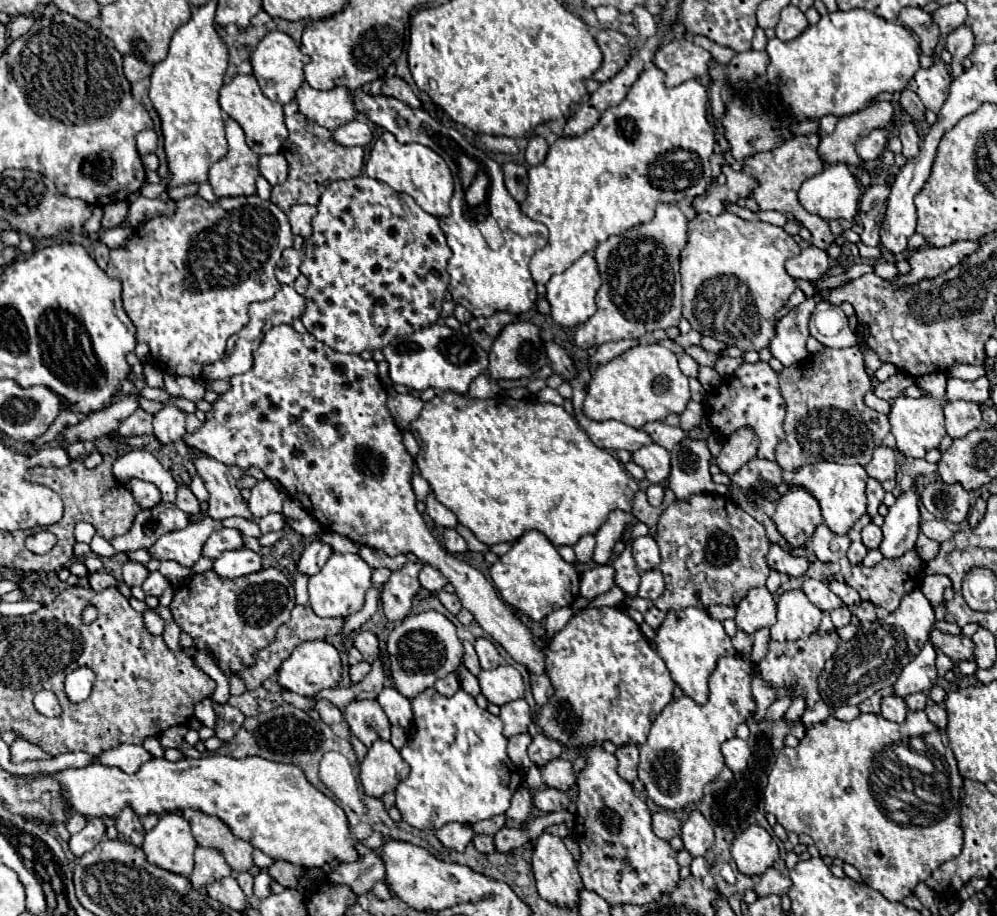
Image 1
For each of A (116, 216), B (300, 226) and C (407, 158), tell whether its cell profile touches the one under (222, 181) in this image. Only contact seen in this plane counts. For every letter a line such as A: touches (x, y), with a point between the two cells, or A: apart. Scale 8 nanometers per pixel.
A: apart
B: apart
C: apart

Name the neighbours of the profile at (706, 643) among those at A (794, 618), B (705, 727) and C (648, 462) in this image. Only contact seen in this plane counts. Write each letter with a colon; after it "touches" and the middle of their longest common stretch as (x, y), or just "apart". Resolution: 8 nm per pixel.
A: apart
B: touches (708, 682)
C: apart

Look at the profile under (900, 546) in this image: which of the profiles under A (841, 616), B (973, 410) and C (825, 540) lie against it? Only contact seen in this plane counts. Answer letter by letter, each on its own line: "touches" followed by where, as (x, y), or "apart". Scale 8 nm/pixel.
A: apart
B: apart
C: apart

